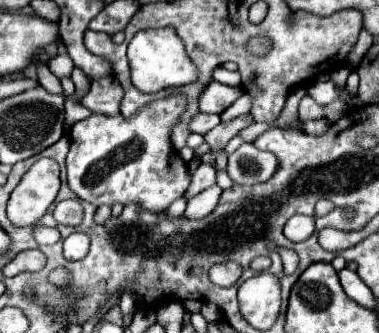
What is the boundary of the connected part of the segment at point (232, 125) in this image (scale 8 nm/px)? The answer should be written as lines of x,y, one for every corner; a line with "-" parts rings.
246,113
245,115
236,117
236,119
226,123
226,125
220,123
220,125
214,127
212,131
208,131
208,133
204,135
204,139
206,139
206,143
210,145
212,161
215,162
220,149
224,149
224,145
226,145
236,133
248,127
248,125
252,125
252,123
254,123
254,117
252,117
250,113

